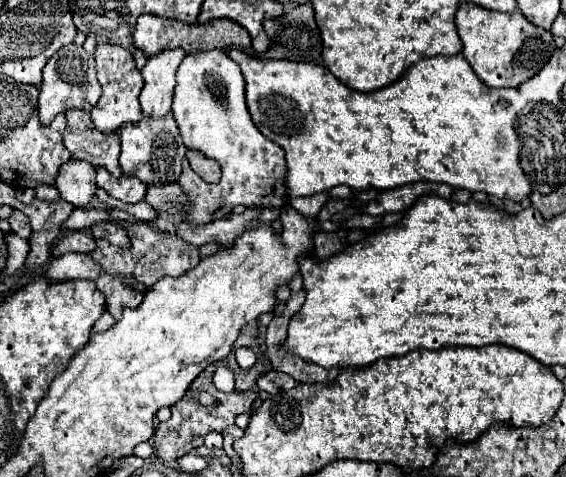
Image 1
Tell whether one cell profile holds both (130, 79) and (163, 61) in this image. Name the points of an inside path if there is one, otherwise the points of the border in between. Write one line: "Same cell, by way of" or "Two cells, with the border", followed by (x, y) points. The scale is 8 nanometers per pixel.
Two cells, with the border (141, 72), (142, 78), (144, 79), (144, 85), (141, 94), (139, 95), (139, 103), (143, 115)

